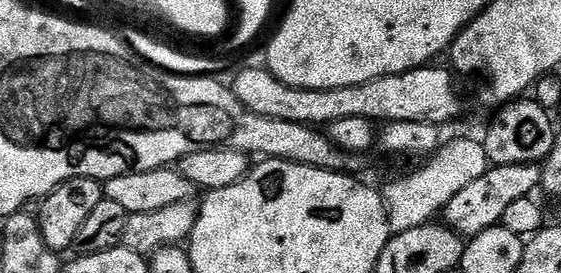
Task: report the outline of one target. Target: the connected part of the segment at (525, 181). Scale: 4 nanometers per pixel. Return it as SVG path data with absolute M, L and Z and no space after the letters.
M510 163L509 165L492 165L481 175L474 179L474 183L468 184L463 191L458 191L450 203L446 203L442 214L443 224L461 238L471 239L477 237L482 231L501 224L508 210L518 199L526 199L533 196L541 188L544 180L544 171L539 164Z

